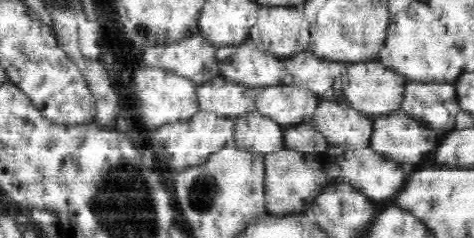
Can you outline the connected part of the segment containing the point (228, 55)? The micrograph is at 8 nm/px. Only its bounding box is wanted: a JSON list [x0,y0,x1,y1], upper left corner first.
[215,38,285,89]

